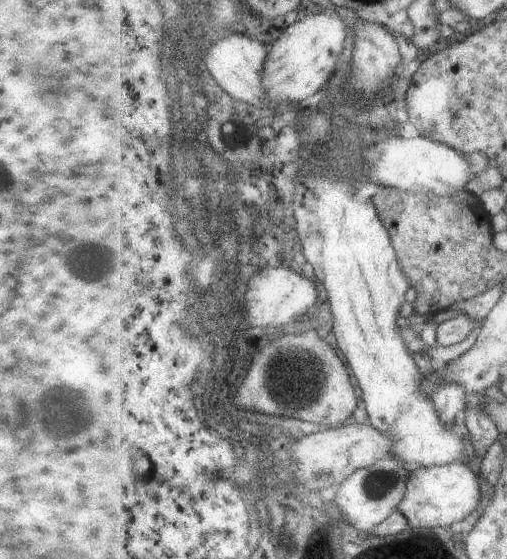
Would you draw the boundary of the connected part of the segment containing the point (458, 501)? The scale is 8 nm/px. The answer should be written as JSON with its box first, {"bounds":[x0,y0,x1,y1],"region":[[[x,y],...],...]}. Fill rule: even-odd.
{"bounds":[397,461,487,529],"region":[[[460,461],[439,466],[418,466],[407,481],[407,493],[397,509],[407,517],[410,526],[436,529],[468,517],[487,491],[481,476]]]}

